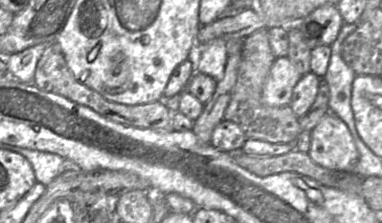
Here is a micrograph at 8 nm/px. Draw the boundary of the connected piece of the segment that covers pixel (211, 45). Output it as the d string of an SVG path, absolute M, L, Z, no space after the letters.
M216 38L202 46L195 45L195 54L190 59L195 72L209 75L219 82L224 77L227 58L226 40Z

